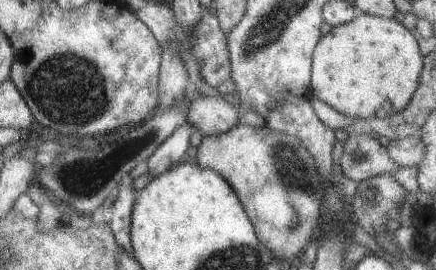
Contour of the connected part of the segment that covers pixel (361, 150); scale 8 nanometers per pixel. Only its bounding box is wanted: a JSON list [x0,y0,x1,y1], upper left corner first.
[338,131,418,191]

